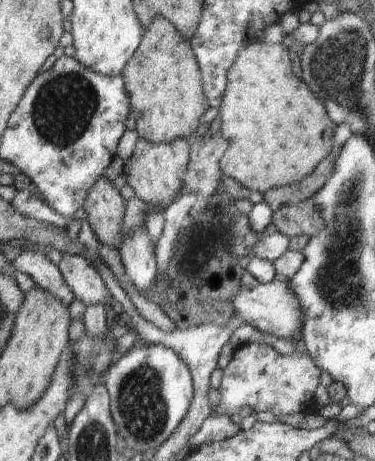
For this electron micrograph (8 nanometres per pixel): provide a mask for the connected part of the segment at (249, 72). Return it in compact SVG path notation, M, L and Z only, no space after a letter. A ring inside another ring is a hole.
M251 39L228 71L222 107L219 107L222 120L219 133L228 141L228 149L220 159L219 167L226 176L250 191L266 193L272 188L300 183L322 163L322 159L330 155L335 144L337 124L324 111L322 103L316 101L306 83L294 75L290 54L281 43L270 45Z

